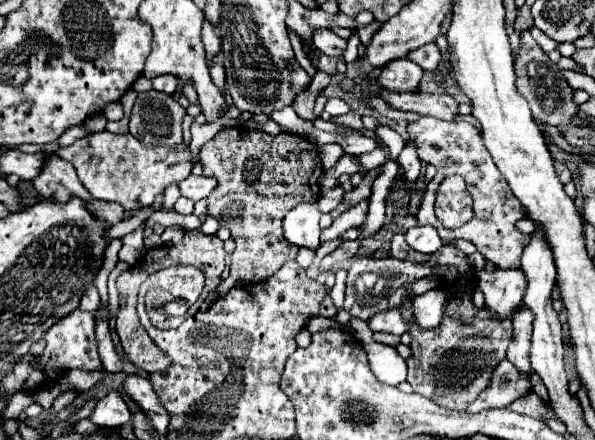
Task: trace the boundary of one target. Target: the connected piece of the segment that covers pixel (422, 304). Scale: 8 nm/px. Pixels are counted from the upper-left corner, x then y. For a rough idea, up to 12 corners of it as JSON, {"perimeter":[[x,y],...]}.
{"perimeter":[[446,289],[414,299],[418,325],[436,327],[442,321]]}

